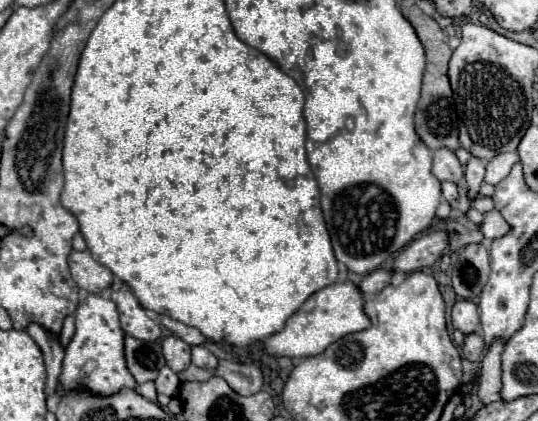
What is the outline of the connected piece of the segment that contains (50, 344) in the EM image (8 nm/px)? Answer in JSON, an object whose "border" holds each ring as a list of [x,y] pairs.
{"border":[[[30,322],[30,326],[26,328],[26,332],[34,338],[34,342],[40,346],[40,350],[44,354],[46,372],[48,372],[46,394],[54,394],[56,386],[58,386],[58,374],[62,370],[62,358],[64,358],[64,346],[60,344],[60,336],[48,332],[38,322]]]}

